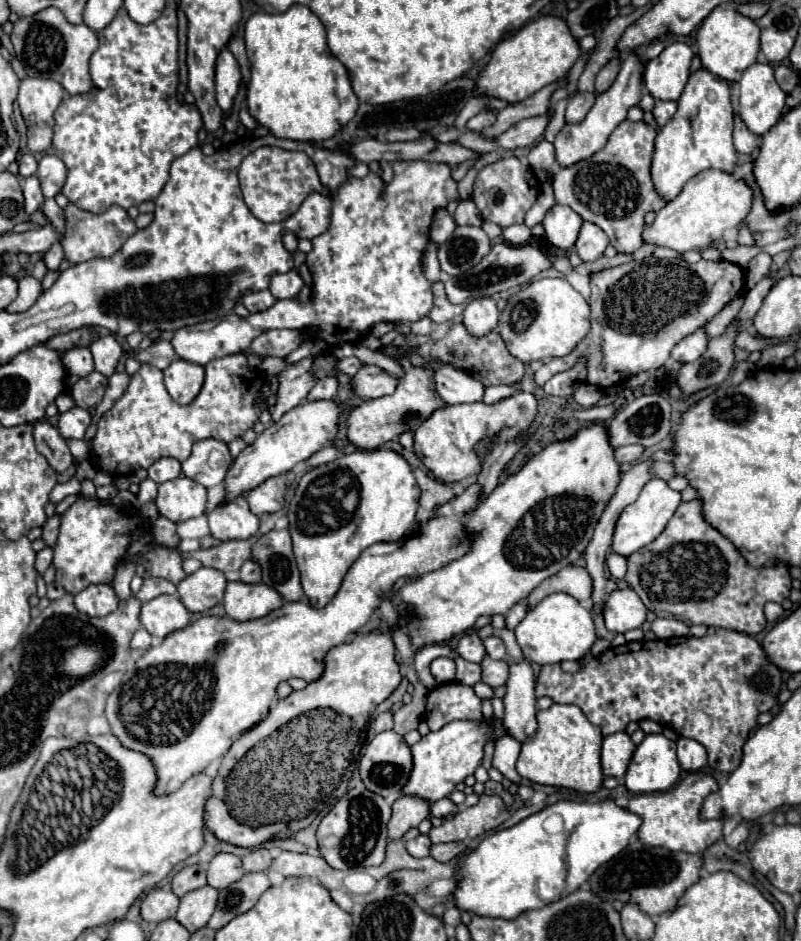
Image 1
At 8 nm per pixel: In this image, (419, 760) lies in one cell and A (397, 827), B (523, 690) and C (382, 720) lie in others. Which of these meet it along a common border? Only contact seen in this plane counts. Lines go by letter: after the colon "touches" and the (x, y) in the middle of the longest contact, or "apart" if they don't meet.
A: touches (418, 796)
B: touches (502, 726)
C: apart

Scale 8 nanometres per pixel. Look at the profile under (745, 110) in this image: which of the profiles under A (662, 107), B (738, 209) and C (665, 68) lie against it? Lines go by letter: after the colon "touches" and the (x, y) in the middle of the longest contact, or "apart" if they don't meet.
A: apart
B: apart
C: apart

